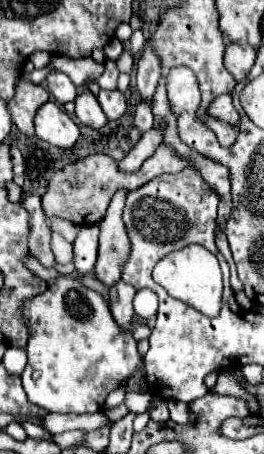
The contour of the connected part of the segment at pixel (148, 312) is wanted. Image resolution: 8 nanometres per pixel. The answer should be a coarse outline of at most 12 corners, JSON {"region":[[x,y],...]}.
{"region":[[137,291],[135,315],[149,321],[157,313],[157,295]]}

